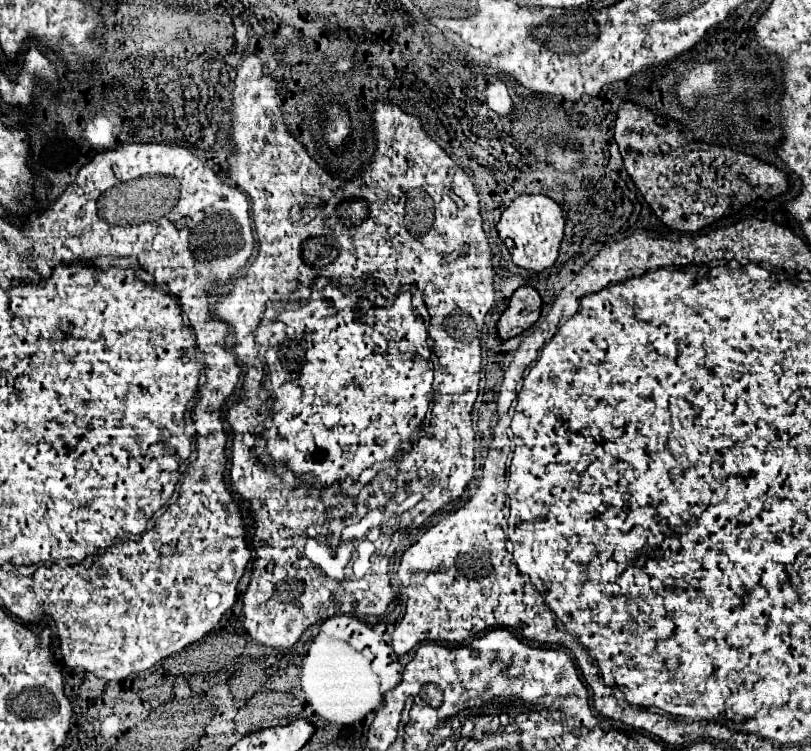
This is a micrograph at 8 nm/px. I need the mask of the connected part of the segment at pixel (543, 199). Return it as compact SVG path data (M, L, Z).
M521 194L513 204L503 212L499 224L497 224L497 234L503 242L509 242L511 246L507 248L511 252L511 260L515 266L531 270L535 274L551 268L557 260L559 244L563 238L563 210L557 202L543 194Z

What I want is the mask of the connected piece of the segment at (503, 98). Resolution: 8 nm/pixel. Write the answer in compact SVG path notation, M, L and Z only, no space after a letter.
M495 80L495 82L491 82L491 84L485 88L485 98L487 98L489 108L495 110L495 112L501 114L501 116L509 114L511 108L513 108L511 96L509 96L507 86L503 84L503 80Z

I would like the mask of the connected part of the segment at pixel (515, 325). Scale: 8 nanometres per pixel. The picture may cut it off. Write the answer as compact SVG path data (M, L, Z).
M521 286L509 300L507 310L501 314L497 322L499 340L509 340L529 330L541 314L541 298L535 288Z

